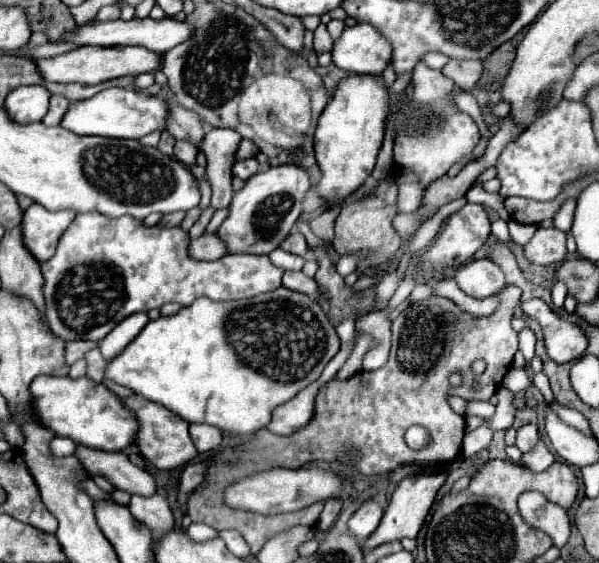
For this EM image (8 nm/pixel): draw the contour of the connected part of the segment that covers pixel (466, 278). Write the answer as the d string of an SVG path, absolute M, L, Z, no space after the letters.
M473 260L455 272L455 282L457 286L473 296L473 298L487 298L495 296L505 288L505 278L499 266L495 266L491 260Z

